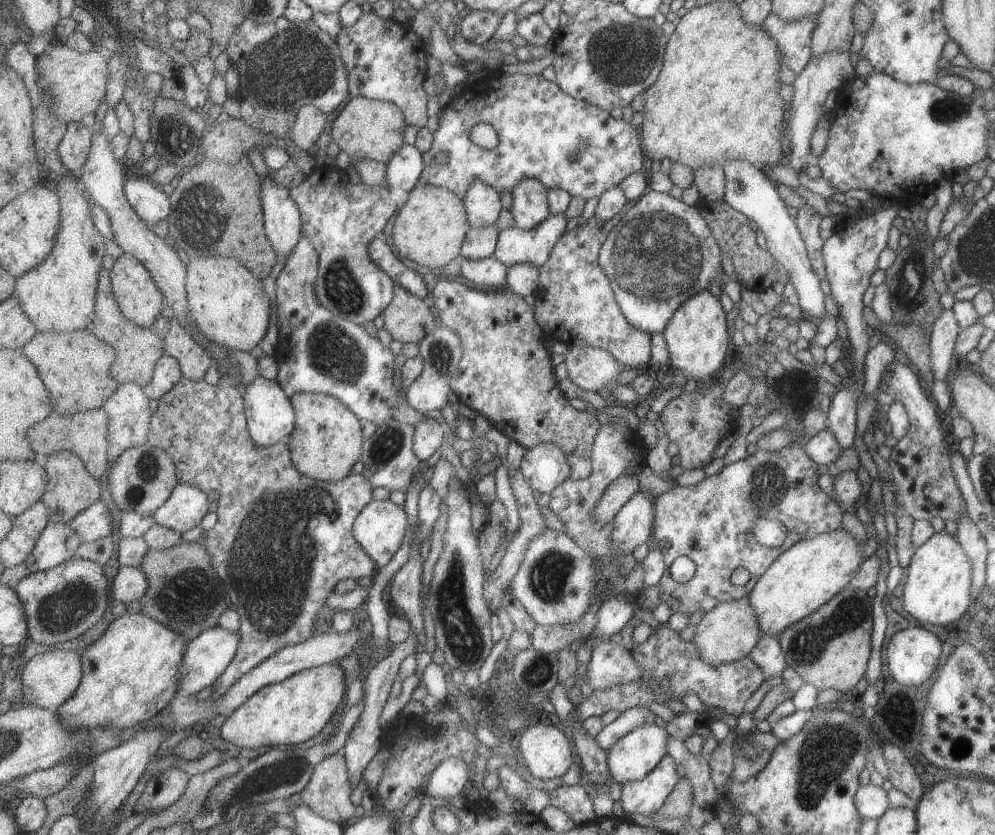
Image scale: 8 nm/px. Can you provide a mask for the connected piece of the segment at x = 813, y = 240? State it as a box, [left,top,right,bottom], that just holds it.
[795,204,826,280]

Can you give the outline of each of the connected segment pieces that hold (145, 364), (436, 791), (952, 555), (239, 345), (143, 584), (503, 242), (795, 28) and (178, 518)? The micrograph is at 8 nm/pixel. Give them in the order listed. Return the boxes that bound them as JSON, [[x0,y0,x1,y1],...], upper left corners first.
[[94,268,167,388],[426,757,473,801],[904,531,972,624],[187,258,273,351],[113,565,150,605],[497,213,568,268],[762,13,818,72],[155,483,215,534]]

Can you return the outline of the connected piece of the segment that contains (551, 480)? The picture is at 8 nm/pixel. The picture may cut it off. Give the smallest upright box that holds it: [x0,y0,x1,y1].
[521,443,573,495]

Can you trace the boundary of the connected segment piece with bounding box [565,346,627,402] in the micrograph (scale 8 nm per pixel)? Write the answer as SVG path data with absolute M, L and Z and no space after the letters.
M576 347L570 349L565 362L574 383L583 389L607 395L612 402L614 394L611 387L620 385L618 376L627 368L604 349L594 347Z

